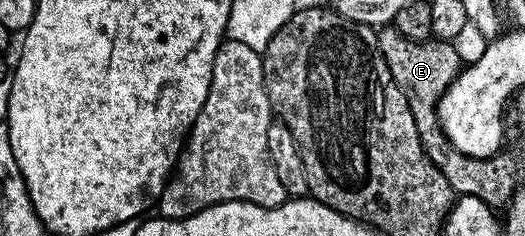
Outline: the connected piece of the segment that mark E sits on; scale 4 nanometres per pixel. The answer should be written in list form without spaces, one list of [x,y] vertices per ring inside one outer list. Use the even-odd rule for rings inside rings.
[[[385,25],[377,31],[377,47],[381,56],[387,61],[387,69],[391,69],[391,77],[399,85],[399,89],[409,99],[411,117],[415,117],[415,129],[419,129],[419,141],[427,153],[427,157],[439,169],[445,171],[445,163],[449,159],[456,159],[453,147],[445,147],[446,135],[443,133],[441,123],[437,120],[437,103],[443,93],[455,82],[463,70],[459,53],[449,41],[411,41],[399,33],[392,25]]]

